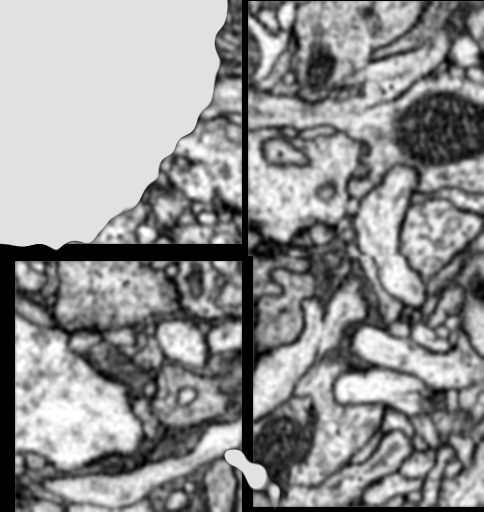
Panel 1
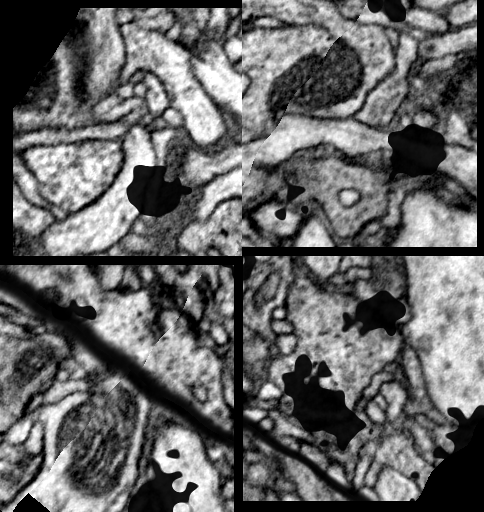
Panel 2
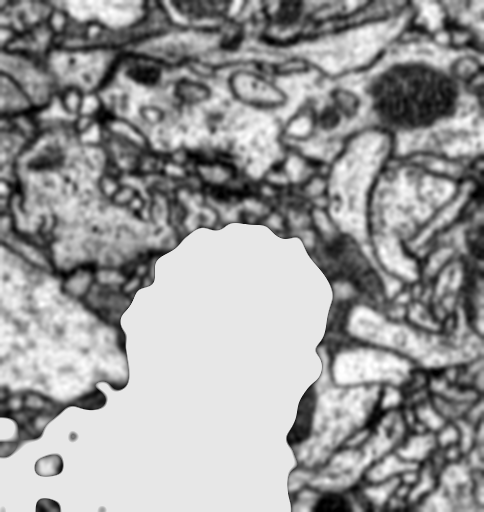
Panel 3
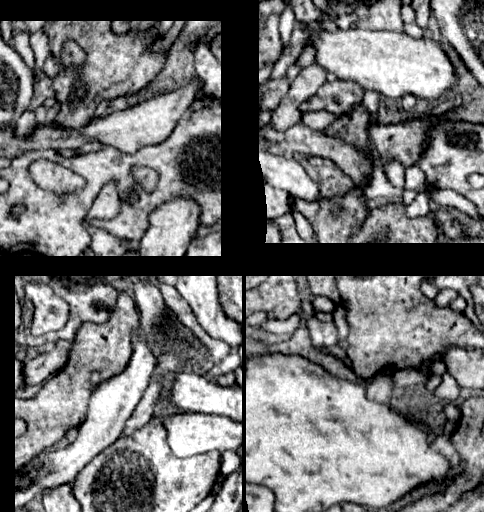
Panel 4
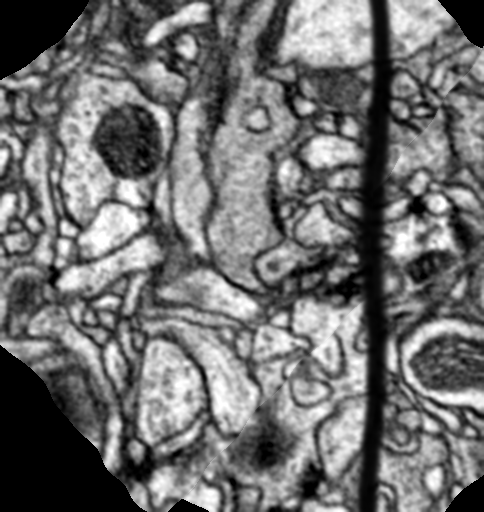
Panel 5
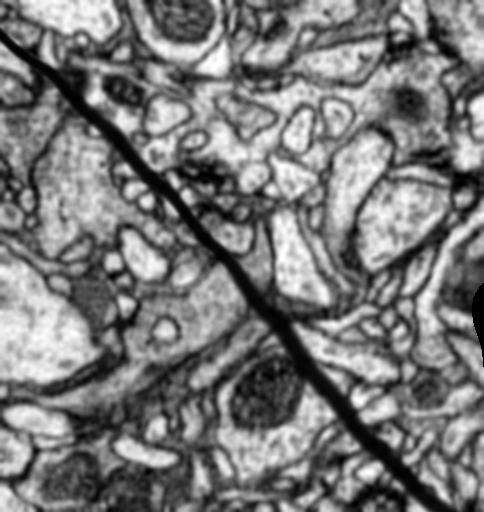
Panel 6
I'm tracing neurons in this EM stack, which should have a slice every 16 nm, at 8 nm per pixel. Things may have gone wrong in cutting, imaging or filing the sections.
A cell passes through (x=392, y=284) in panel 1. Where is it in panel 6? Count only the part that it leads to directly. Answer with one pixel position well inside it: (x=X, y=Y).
(x=356, y=169)

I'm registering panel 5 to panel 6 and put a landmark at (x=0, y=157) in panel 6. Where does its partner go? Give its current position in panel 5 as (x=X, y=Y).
(x=475, y=95)

